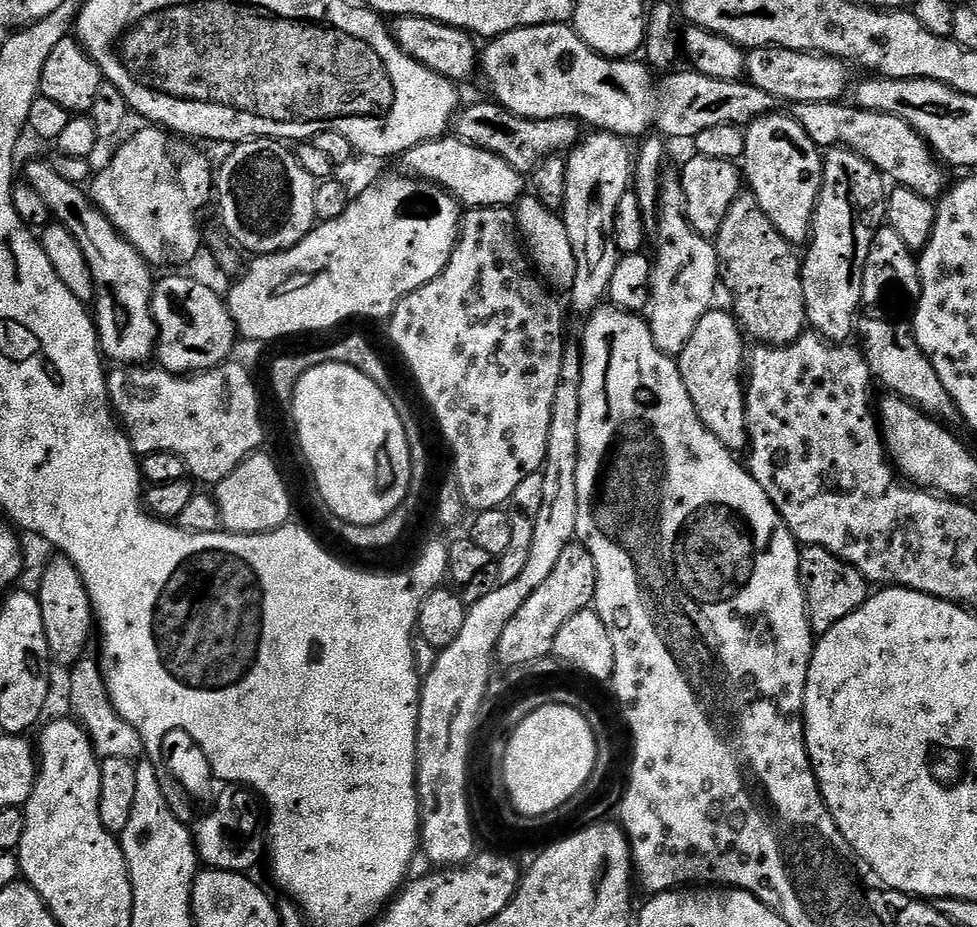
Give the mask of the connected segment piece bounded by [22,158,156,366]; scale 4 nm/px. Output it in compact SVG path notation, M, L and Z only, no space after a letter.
M37 158L23 165L23 179L50 206L53 217L66 228L74 238L78 238L78 246L82 246L82 254L86 254L86 266L90 266L90 274L94 278L94 319L96 321L96 335L100 338L101 353L109 361L115 362L120 366L144 366L153 359L156 351L156 323L152 317L152 285L154 283L153 269L148 261L140 256L140 252L129 242L121 232L108 221L106 214L100 211L100 207L92 201L91 195L81 185L74 182L66 182L58 170L54 170L51 163Z

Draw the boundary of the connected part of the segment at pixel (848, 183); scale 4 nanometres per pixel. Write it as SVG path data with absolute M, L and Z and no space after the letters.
M849 148L827 149L823 161L822 190L812 215L812 234L806 245L808 253L802 256L800 277L811 331L829 344L842 344L853 339L858 324L856 311L864 304L862 274L872 233L878 227L867 208L883 209L886 180L869 160Z

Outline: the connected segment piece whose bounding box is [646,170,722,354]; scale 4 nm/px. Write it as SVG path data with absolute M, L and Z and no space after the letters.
M665 171L660 178L660 207L654 220L656 256L652 260L652 289L646 319L654 342L669 354L680 353L686 342L690 342L694 326L702 322L707 312L713 311L712 299L716 296L716 284L718 288L722 276L715 243L692 229L684 206L679 175L675 171Z

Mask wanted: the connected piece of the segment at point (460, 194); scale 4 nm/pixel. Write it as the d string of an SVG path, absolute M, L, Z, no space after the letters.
M452 134L414 146L404 153L402 163L407 175L429 180L430 183L444 188L468 210L512 206L526 192L525 177L516 172L510 162L498 158L498 154L490 154L490 150L467 144L465 140Z

